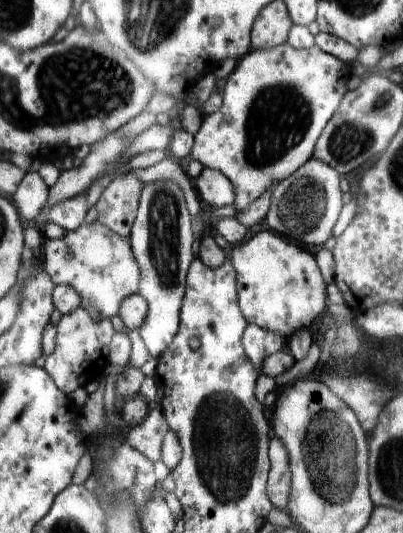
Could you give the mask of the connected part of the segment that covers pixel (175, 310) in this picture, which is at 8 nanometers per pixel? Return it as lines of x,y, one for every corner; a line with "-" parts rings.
162,180
144,186
140,200
140,214
136,218
130,240
144,272
140,284
140,296
144,296
144,300
148,300
150,304
148,320
138,332
150,356
158,360
168,350
168,346
172,346
180,330
184,298
188,292
188,274
198,256
194,216
190,212
184,188
178,182

